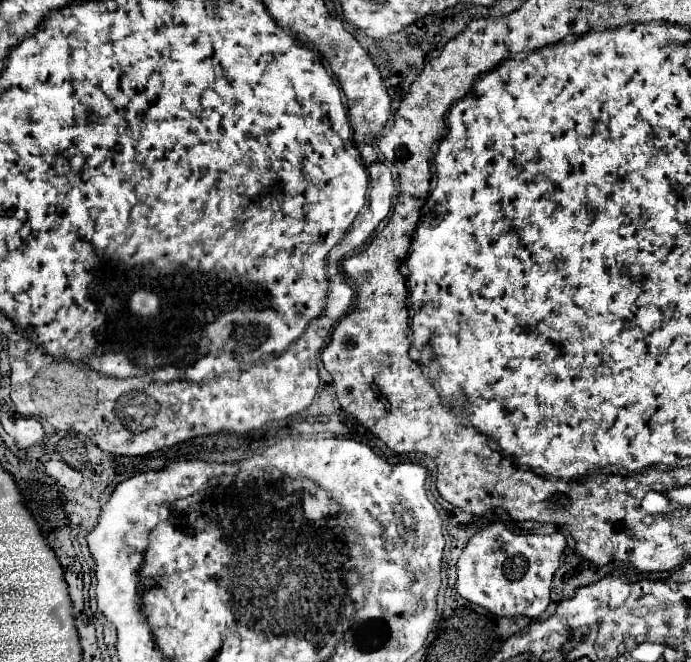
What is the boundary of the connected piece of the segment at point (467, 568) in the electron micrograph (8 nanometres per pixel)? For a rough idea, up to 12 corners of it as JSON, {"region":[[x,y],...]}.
{"region":[[500,521],[458,557],[458,593],[498,617],[538,617],[566,547]]}

